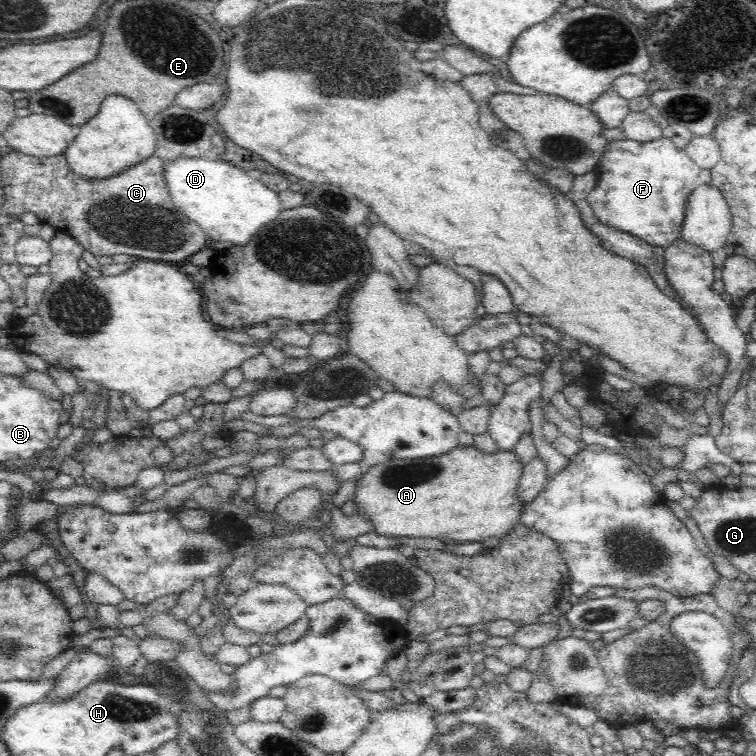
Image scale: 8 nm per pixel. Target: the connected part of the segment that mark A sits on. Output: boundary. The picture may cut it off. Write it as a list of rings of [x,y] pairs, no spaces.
[[[458,444],[446,454],[426,458],[387,460],[378,466],[365,468],[353,495],[359,512],[367,514],[375,532],[390,536],[412,536],[412,538],[439,538],[441,541],[480,541],[482,538],[508,536],[520,523],[520,515],[528,504],[521,500],[518,485],[524,465],[513,450],[480,450],[472,445]]]

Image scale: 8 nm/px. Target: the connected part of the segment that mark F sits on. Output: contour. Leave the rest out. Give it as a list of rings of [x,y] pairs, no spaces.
[[[662,136],[650,142],[630,139],[608,141],[594,171],[598,178],[596,187],[586,199],[594,217],[605,226],[632,234],[648,244],[662,248],[679,240],[688,198],[692,191],[703,185],[698,164],[688,156],[684,148],[679,148],[671,139]]]

